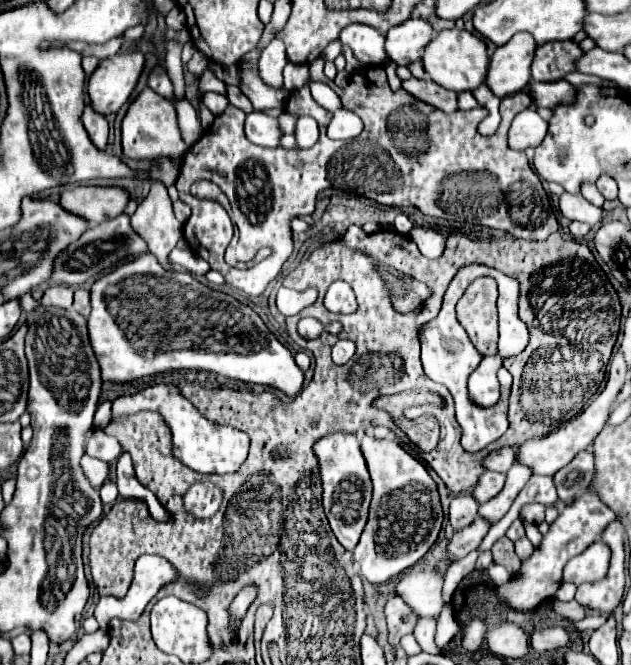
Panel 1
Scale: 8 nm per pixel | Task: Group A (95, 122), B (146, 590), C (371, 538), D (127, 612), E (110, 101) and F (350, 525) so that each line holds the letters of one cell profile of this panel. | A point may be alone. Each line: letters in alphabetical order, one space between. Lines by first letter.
A
B D
C
E
F

